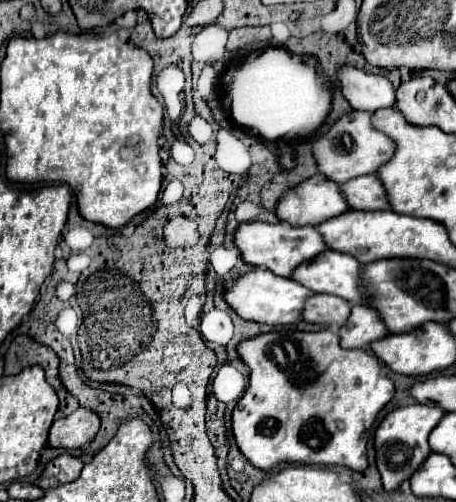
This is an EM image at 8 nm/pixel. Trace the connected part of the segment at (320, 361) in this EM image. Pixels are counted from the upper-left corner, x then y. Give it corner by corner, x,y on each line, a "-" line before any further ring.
322,329
322,331
314,331
314,333
304,333
304,331
272,331
266,335
258,335
252,339
246,339
238,345
238,353
242,357
242,361
248,365
250,369
250,385
244,393
244,397
236,403
234,411
232,411
232,433
236,437
236,443
240,447
240,451
244,453
244,457
258,469
262,471
272,471
276,467
280,467
282,463
298,463
298,465
342,465
348,467
352,471
366,471
368,469
368,433
374,425
374,421
378,419
380,411
384,409
384,405
394,397
396,389
390,377
386,377
382,373
382,365
378,361
376,355
364,351
364,349
342,349
340,347
340,335
334,333
332,329

